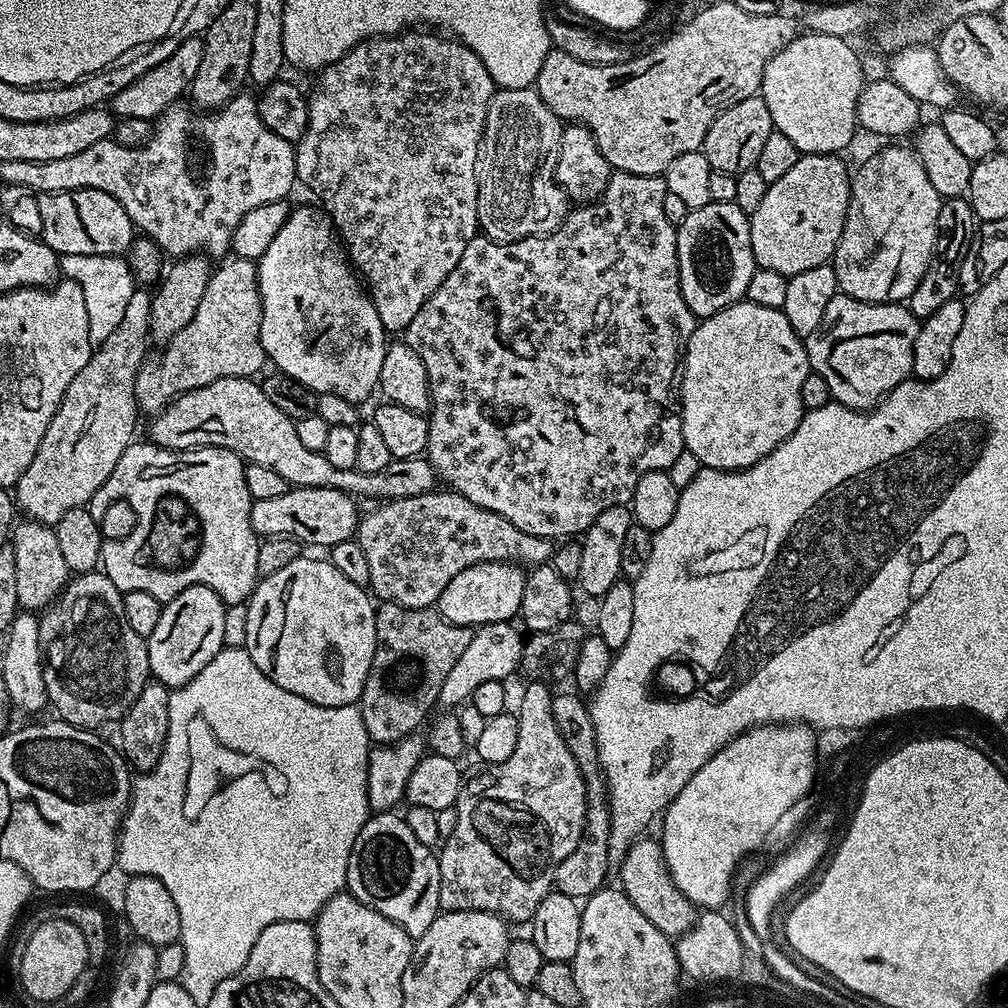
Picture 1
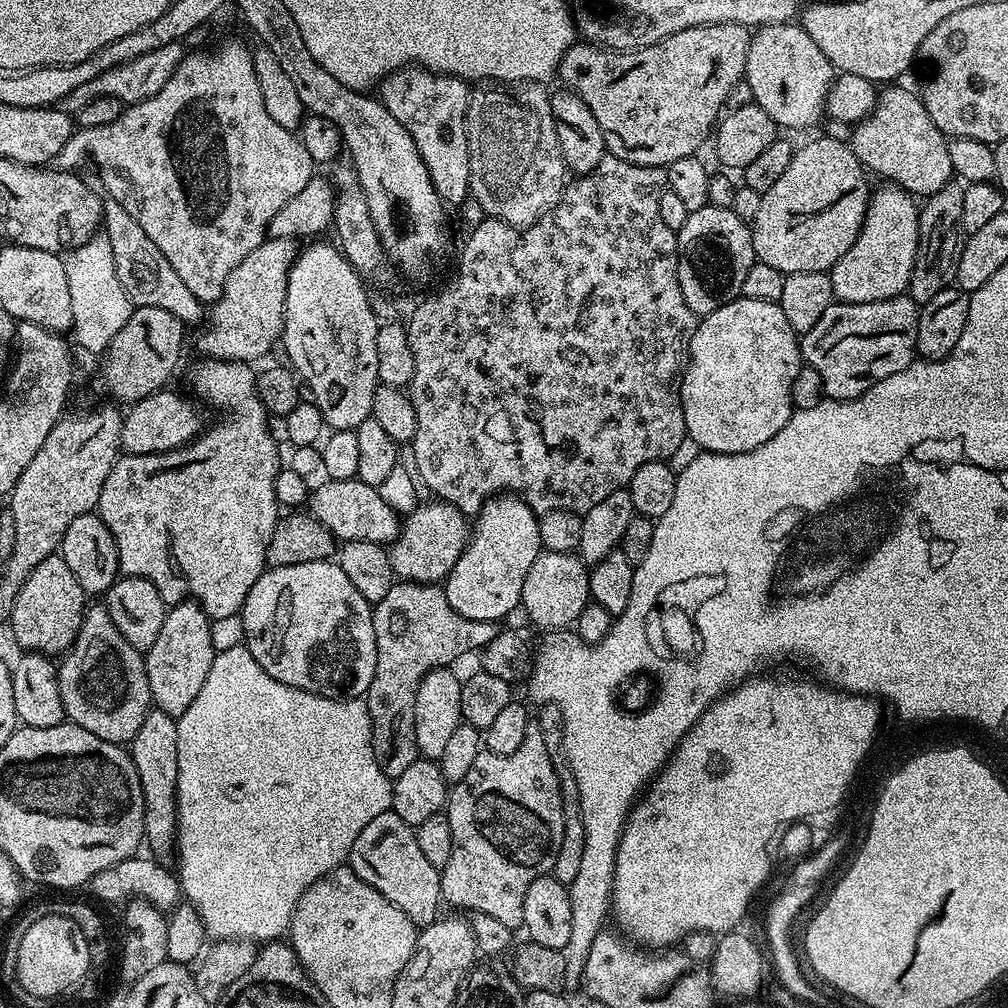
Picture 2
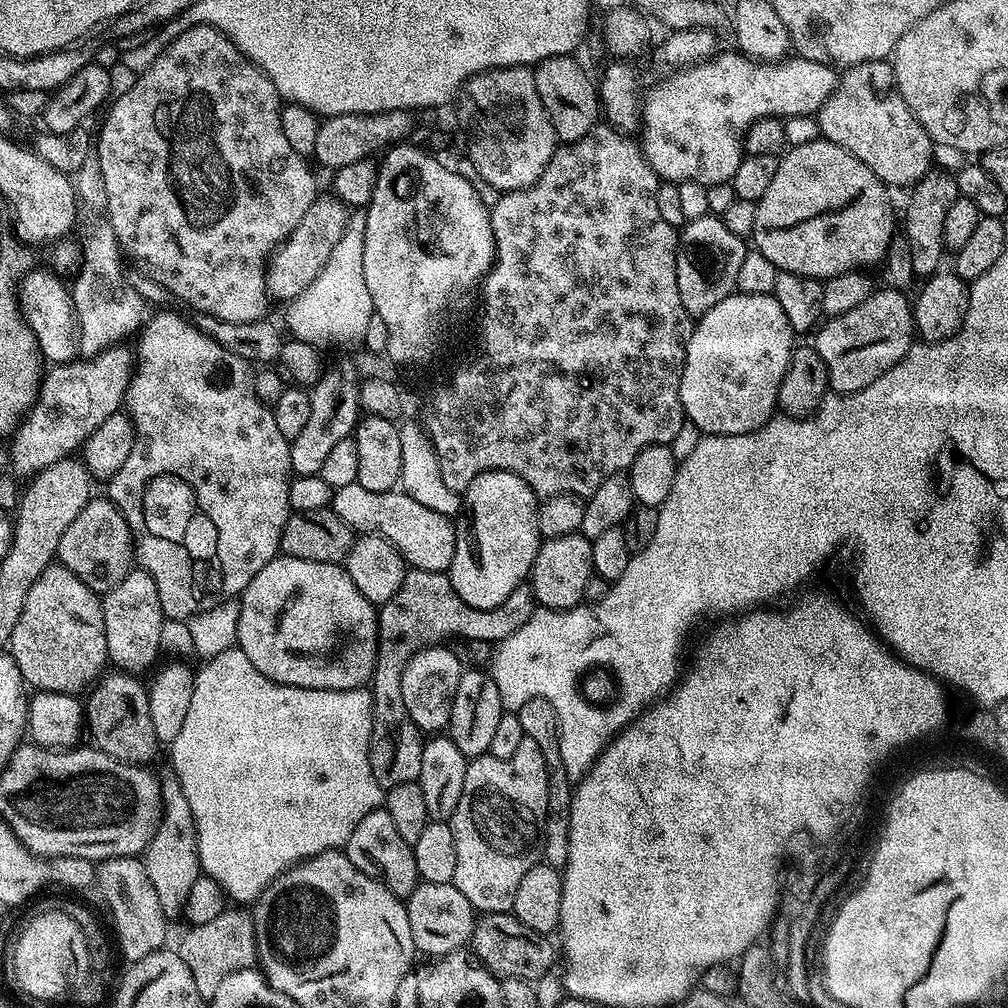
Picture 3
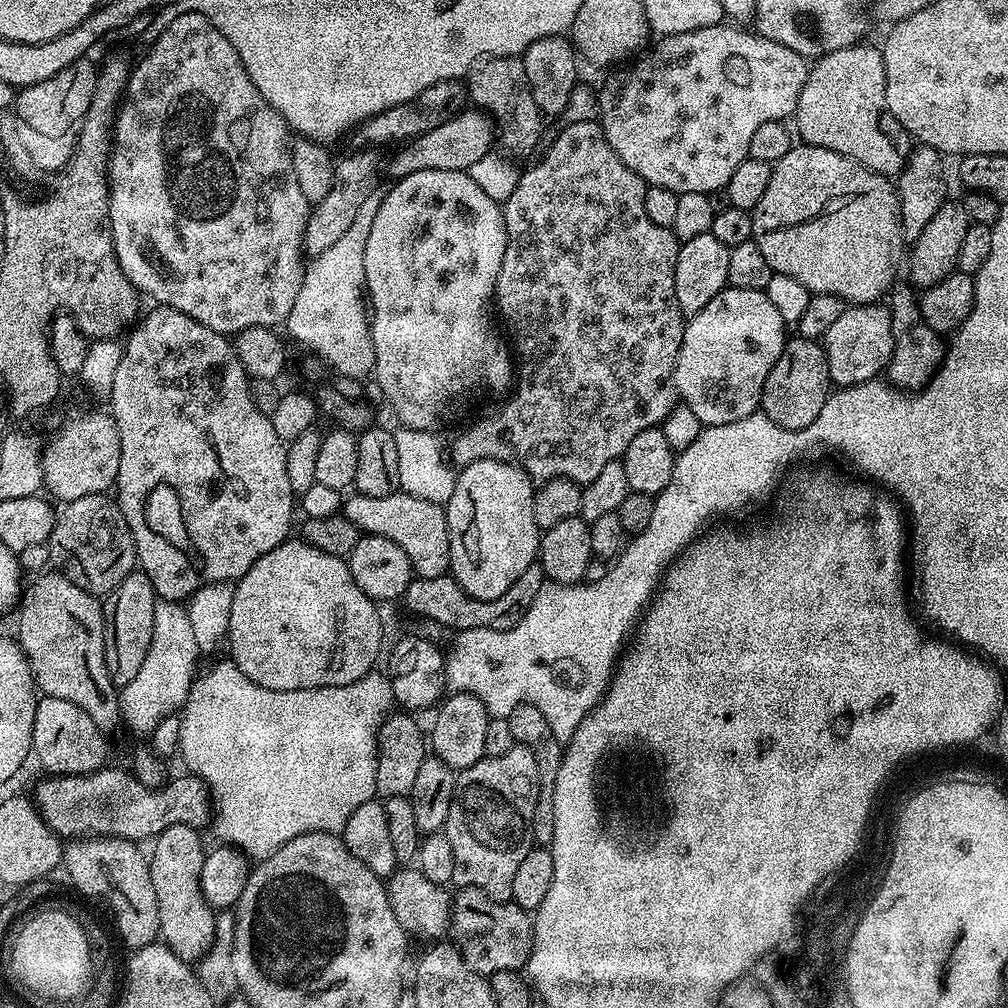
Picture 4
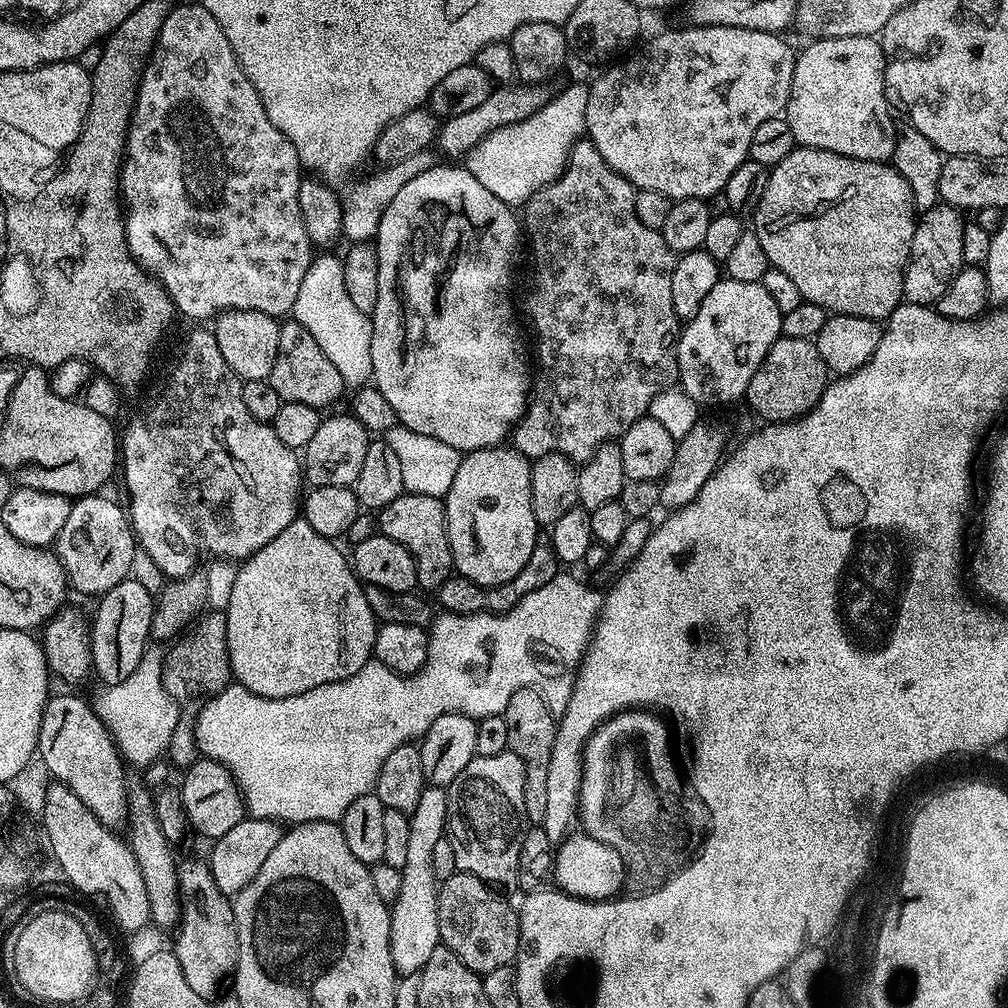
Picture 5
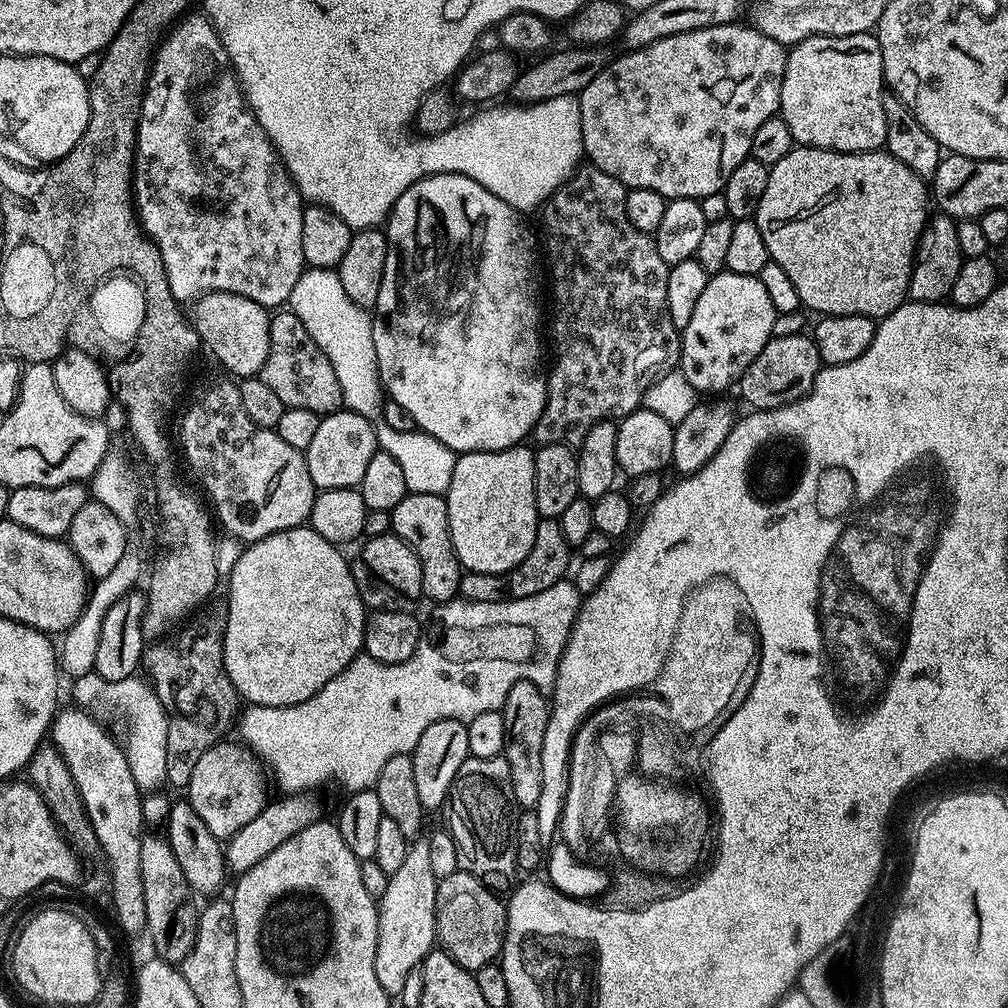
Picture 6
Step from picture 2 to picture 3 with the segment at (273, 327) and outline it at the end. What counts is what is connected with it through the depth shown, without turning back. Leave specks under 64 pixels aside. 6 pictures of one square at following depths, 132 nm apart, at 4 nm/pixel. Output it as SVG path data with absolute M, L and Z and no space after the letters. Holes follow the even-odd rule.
M321 195L317 198L310 210L302 214L302 222L298 222L291 234L285 240L281 240L275 251L268 256L264 286L273 301L291 302L300 296L302 290L306 290L306 286L310 286L310 282L318 278L322 266L326 266L334 246L338 246L338 238L346 234L349 209L331 195L328 196Z

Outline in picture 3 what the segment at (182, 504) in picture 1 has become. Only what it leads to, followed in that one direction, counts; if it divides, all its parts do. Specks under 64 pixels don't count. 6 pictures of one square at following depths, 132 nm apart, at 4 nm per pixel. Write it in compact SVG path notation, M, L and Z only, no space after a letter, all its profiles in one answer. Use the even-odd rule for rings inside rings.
M160 312L157 316L149 315L146 323L143 325L140 338L140 352L138 348L138 369L132 377L132 384L128 387L126 397L126 411L132 417L133 424L136 425L136 445L134 450L130 450L130 458L126 458L126 462L122 462L122 470L118 470L112 475L111 480L107 481L106 492L107 499L115 504L116 508L127 522L136 524L136 506L140 504L140 484L144 484L146 480L188 480L196 486L195 490L190 490L192 495L192 508L190 514L186 514L186 518L182 516L182 524L184 529L182 535L172 538L174 542L164 542L168 546L181 546L185 553L187 551L193 558L183 561L190 572L190 590L192 590L192 598L198 602L208 602L211 608L220 603L225 598L239 597L241 592L246 590L246 586L250 586L250 582L254 578L254 574L258 574L258 570L262 570L262 566L266 566L272 560L276 559L280 552L280 539L282 538L282 530L286 526L290 509L288 507L288 485L290 477L293 475L292 463L290 462L291 443L282 438L282 434L278 430L278 422L274 422L274 414L269 405L263 404L262 401L254 394L254 368L251 363L242 359L234 353L230 353L226 348L215 341L214 337L208 336L195 323L183 320L176 312Z

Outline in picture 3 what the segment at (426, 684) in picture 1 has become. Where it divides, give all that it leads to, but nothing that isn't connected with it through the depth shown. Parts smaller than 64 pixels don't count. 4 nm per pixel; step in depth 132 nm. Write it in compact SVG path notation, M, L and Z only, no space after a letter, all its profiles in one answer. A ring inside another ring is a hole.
M430 570L405 571L402 586L398 586L394 598L390 598L378 608L376 665L370 681L372 733L368 753L370 770L374 778L378 778L381 788L387 790L398 786L398 782L419 781L422 770L422 733L408 717L408 711L402 702L400 679L406 670L408 660L423 648L435 648L445 642L468 639L499 642L510 638L514 630L526 626L526 622L537 607L532 585L528 582L519 584L514 594L506 598L506 602L490 610L482 610L458 598L447 574Z

